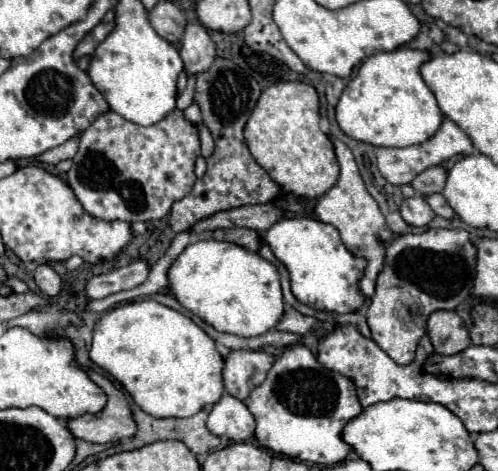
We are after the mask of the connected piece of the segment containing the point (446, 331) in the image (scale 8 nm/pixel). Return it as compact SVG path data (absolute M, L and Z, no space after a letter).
M454 311L432 313L426 331L438 355L456 355L470 345L468 329Z

